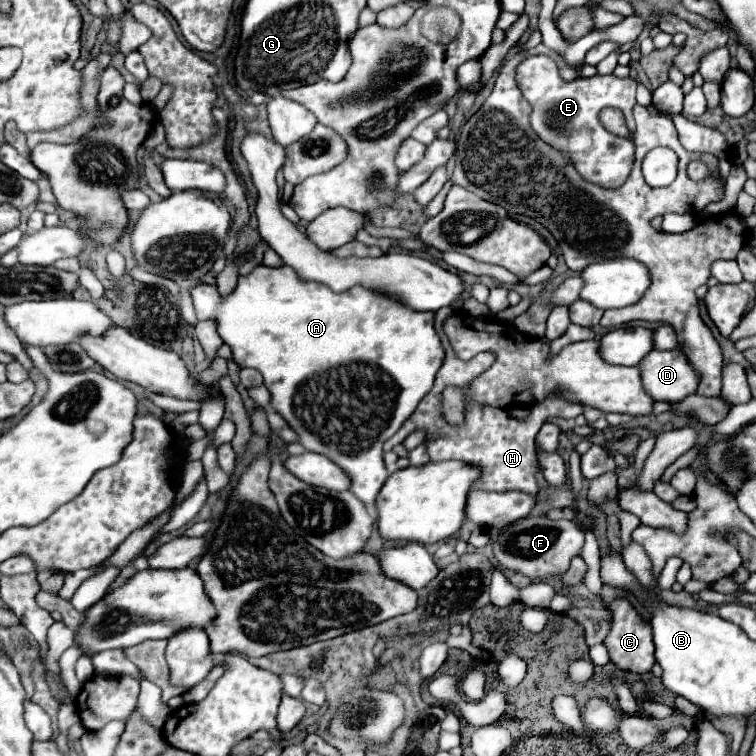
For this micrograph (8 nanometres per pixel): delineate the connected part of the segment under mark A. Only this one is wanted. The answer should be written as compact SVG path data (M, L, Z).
M289 266L253 268L247 276L239 276L237 288L227 298L217 296L215 286L207 284L195 286L191 298L198 321L217 320L217 332L231 348L237 366L255 368L263 374L271 392L271 410L281 414L297 432L299 444L335 462L349 476L349 490L371 506L389 476L383 462L383 444L429 392L445 356L433 330L433 312L409 310L361 286L335 294L325 284L301 282Z

